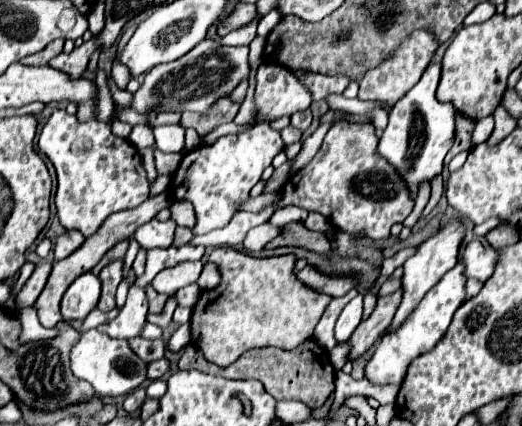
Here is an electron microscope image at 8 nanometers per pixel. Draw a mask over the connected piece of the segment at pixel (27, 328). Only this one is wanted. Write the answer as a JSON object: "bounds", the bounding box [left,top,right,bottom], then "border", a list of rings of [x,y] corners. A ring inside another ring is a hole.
{"bounds":[18,308,56,342],"border":[[[26,308],[26,310],[18,310],[18,318],[22,320],[22,342],[26,340],[28,342],[28,338],[52,338],[54,334],[56,334],[56,330],[46,330],[40,322],[38,322],[38,318],[36,318],[36,310],[34,308]]]}

